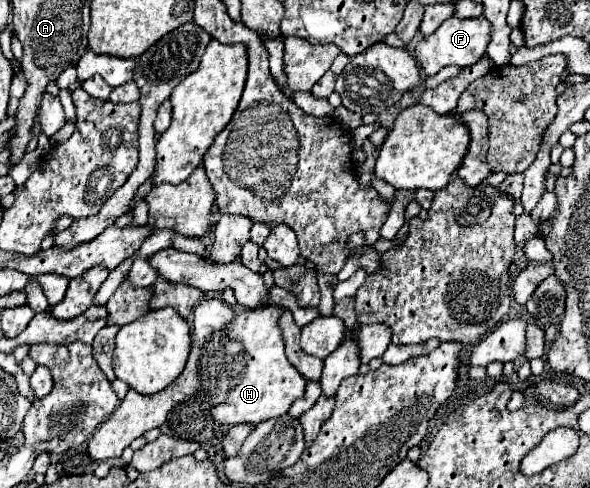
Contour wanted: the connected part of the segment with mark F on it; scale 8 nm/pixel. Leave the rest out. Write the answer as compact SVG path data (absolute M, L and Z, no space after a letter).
M451 17L451 19L443 21L441 27L431 37L423 37L417 43L415 59L421 65L425 75L435 75L437 71L441 71L447 65L469 67L485 55L489 41L491 41L491 23L487 23L485 17L477 17L477 19Z

